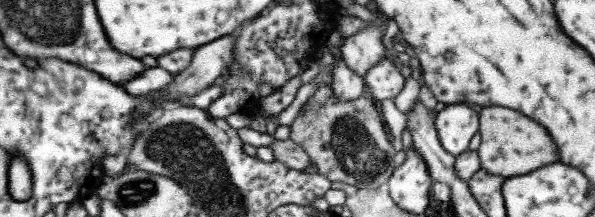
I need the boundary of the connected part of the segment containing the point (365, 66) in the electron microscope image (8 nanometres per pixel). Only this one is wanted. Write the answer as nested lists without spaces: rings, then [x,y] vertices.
[[[365,23],[363,31],[359,31],[357,35],[343,41],[341,59],[345,59],[353,71],[357,71],[361,77],[365,77],[365,73],[375,63],[385,59],[385,53],[383,53],[385,49],[383,49],[381,41],[383,41],[381,31],[373,23]]]

